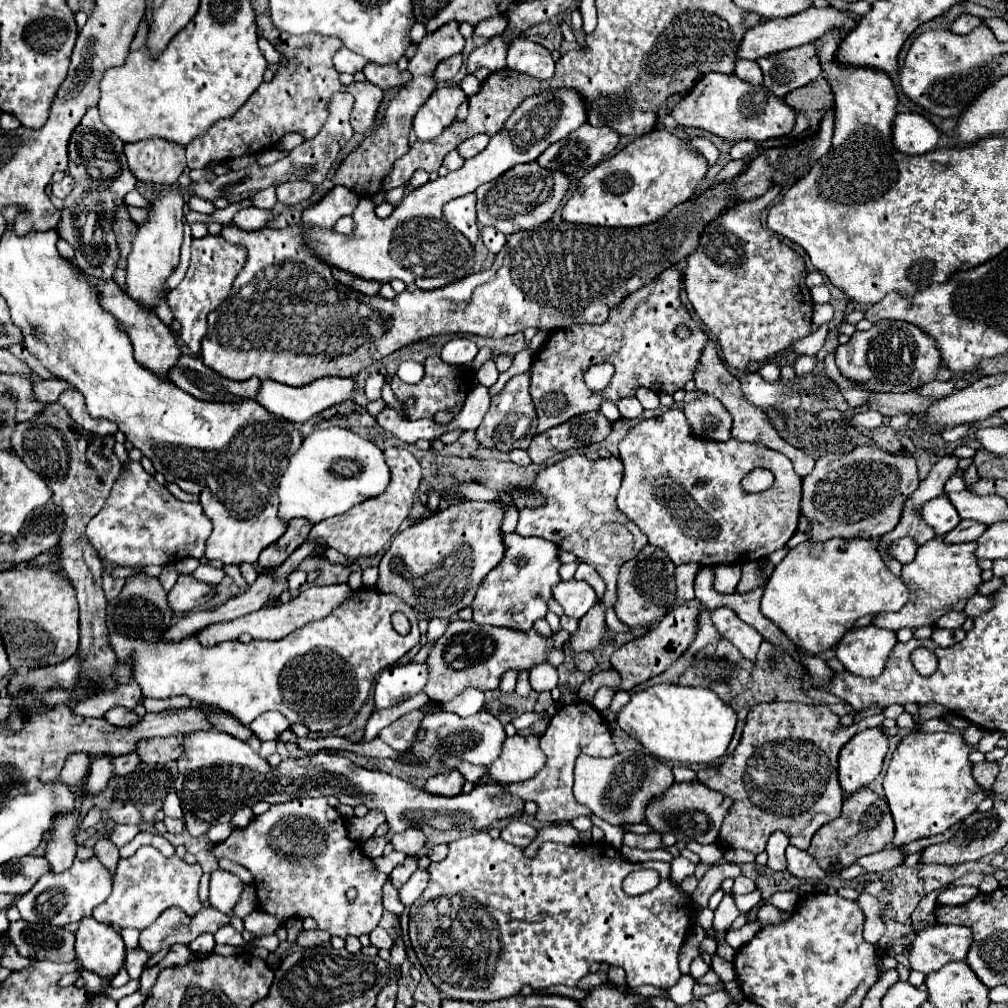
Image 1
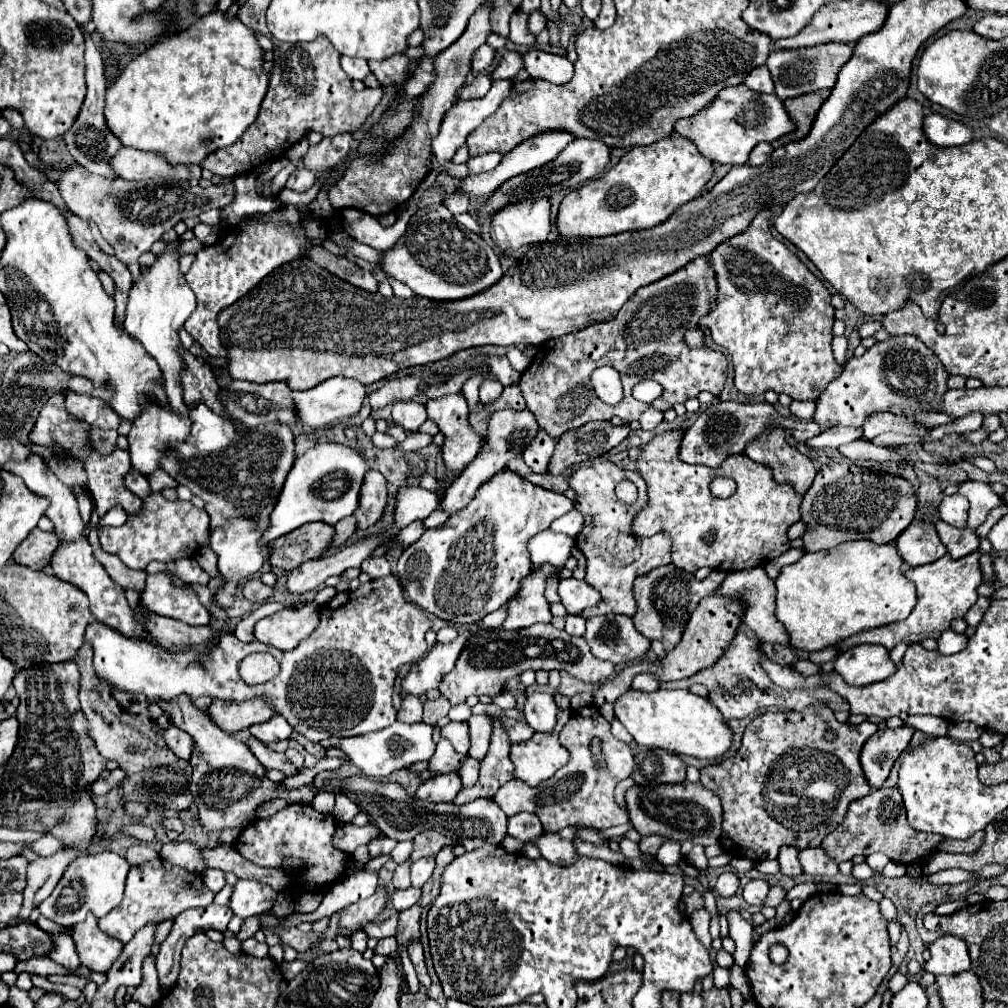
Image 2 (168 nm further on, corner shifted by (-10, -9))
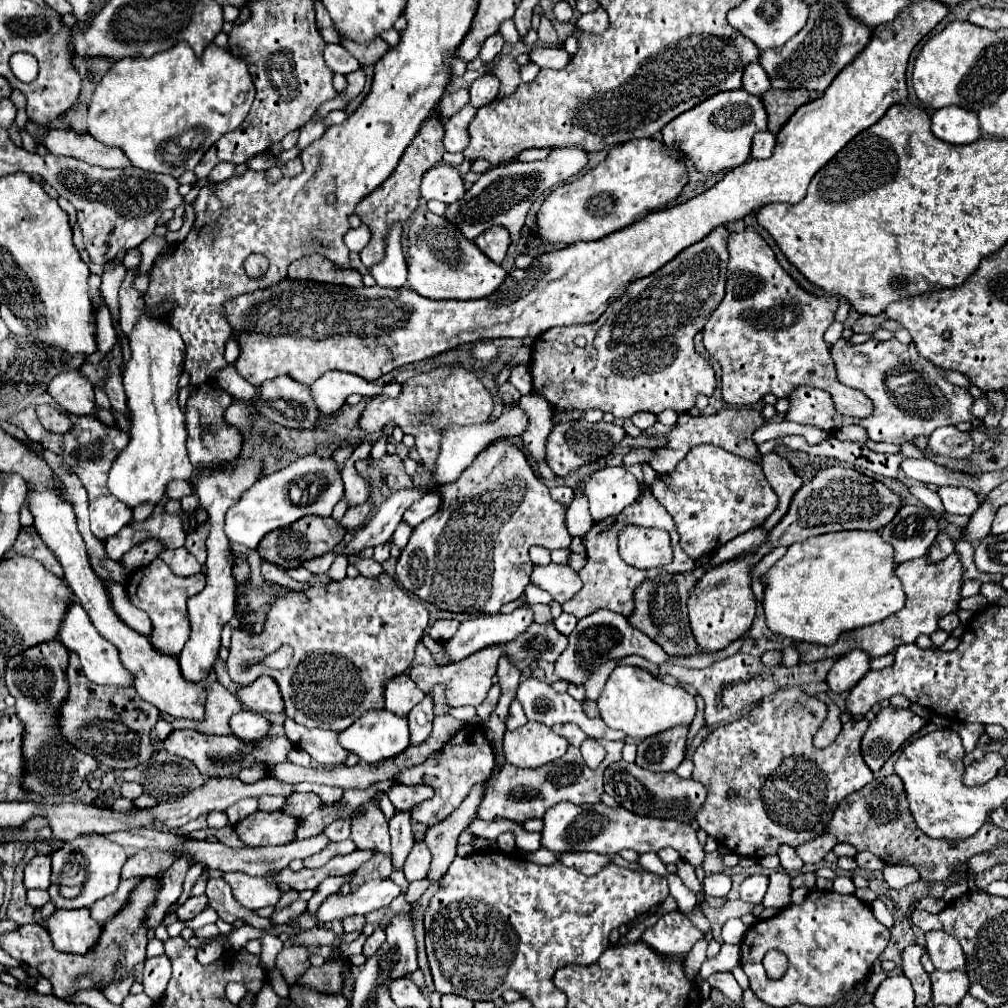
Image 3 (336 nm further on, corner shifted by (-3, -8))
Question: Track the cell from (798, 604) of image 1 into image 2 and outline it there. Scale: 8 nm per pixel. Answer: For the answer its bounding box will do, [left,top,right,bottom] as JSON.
[777,540,915,652]

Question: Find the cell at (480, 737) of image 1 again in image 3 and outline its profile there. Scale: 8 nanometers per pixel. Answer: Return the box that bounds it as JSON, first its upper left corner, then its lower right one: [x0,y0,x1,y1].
[508,701,528,731]

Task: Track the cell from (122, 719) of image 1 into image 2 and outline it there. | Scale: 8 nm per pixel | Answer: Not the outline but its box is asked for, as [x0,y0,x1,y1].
[165,724,193,760]

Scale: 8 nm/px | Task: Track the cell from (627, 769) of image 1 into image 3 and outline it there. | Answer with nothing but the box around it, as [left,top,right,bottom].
[636,727,686,771]

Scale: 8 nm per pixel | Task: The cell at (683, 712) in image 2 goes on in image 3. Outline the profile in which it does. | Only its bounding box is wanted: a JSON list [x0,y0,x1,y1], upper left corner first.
[596,667,696,741]

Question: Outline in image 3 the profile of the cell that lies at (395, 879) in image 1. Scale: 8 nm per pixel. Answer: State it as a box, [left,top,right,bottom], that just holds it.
[404,843,430,881]

